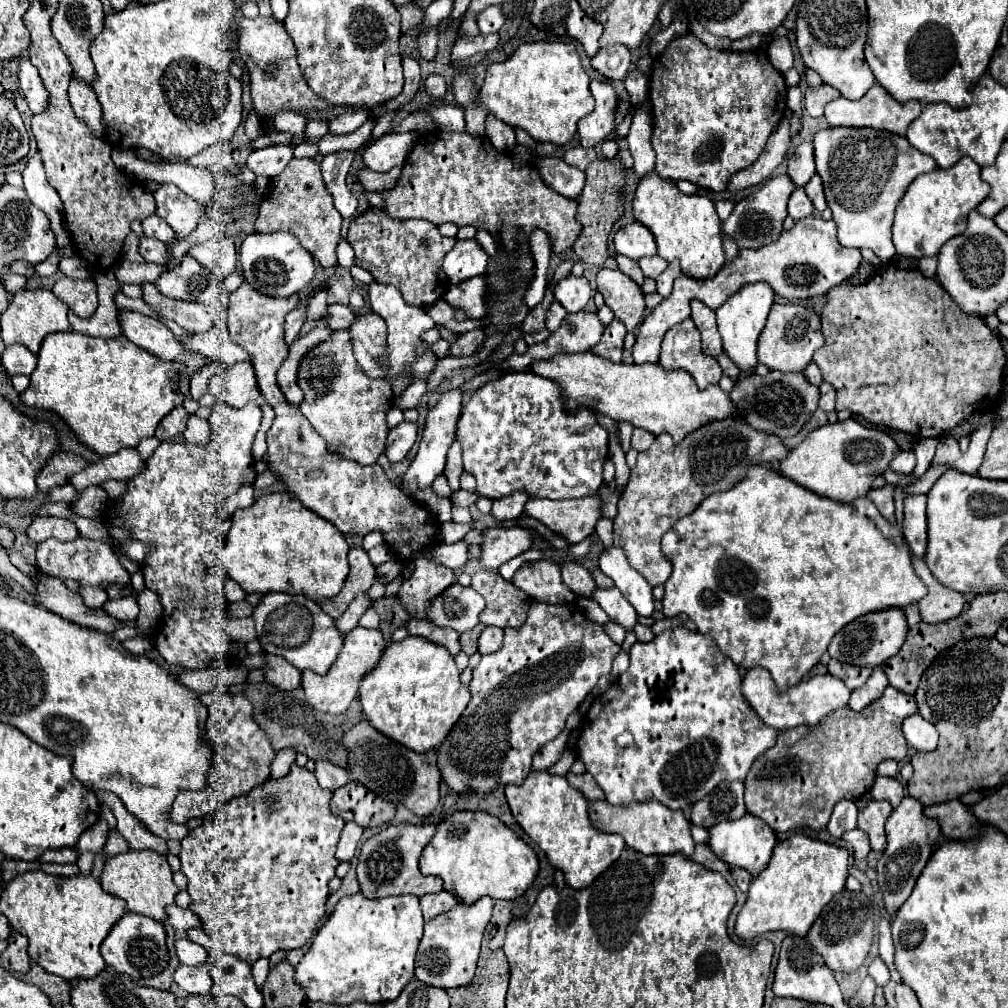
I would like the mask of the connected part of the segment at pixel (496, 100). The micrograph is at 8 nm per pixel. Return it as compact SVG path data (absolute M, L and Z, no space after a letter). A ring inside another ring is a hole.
M522 43L506 61L488 65L478 101L464 109L468 133L480 137L484 133L484 119L492 113L500 121L528 131L528 135L538 143L548 141L554 145L566 145L576 133L578 119L594 109L588 85L590 77L582 69L578 51L572 43Z

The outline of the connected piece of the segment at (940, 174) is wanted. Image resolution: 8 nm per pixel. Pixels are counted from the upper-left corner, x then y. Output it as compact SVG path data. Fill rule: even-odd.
M962 157L950 169L936 169L932 173L924 173L912 181L900 205L896 207L892 241L896 247L896 255L922 259L938 255L940 247L960 235L966 229L966 217L970 211L978 207L990 193L990 187L980 177L980 167L970 159Z

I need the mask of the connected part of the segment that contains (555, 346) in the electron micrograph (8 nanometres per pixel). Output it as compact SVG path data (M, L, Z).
M590 311L572 313L544 343L528 347L524 355L512 353L500 367L502 371L520 371L528 369L532 361L552 359L556 353L584 353L600 341L602 333L604 325L600 323L596 313Z

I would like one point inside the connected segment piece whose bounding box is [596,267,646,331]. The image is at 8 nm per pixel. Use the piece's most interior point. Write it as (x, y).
(621, 294)

